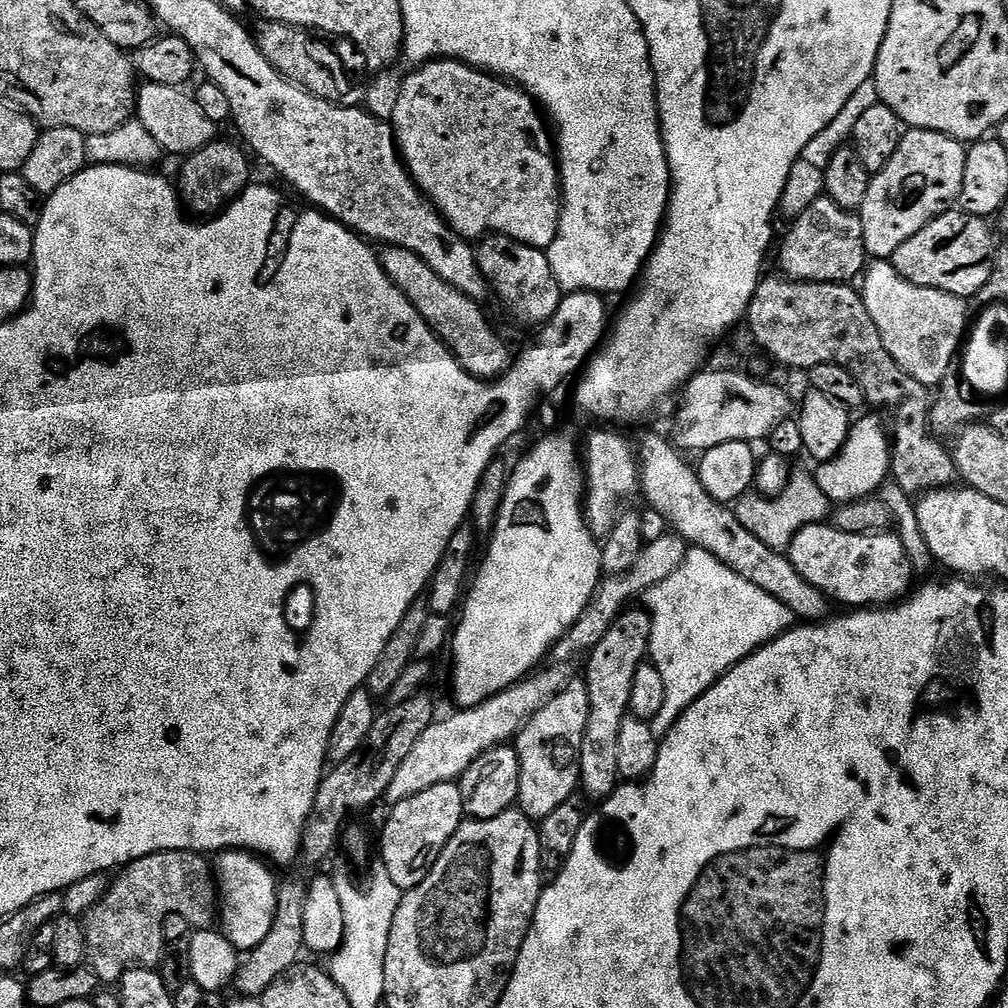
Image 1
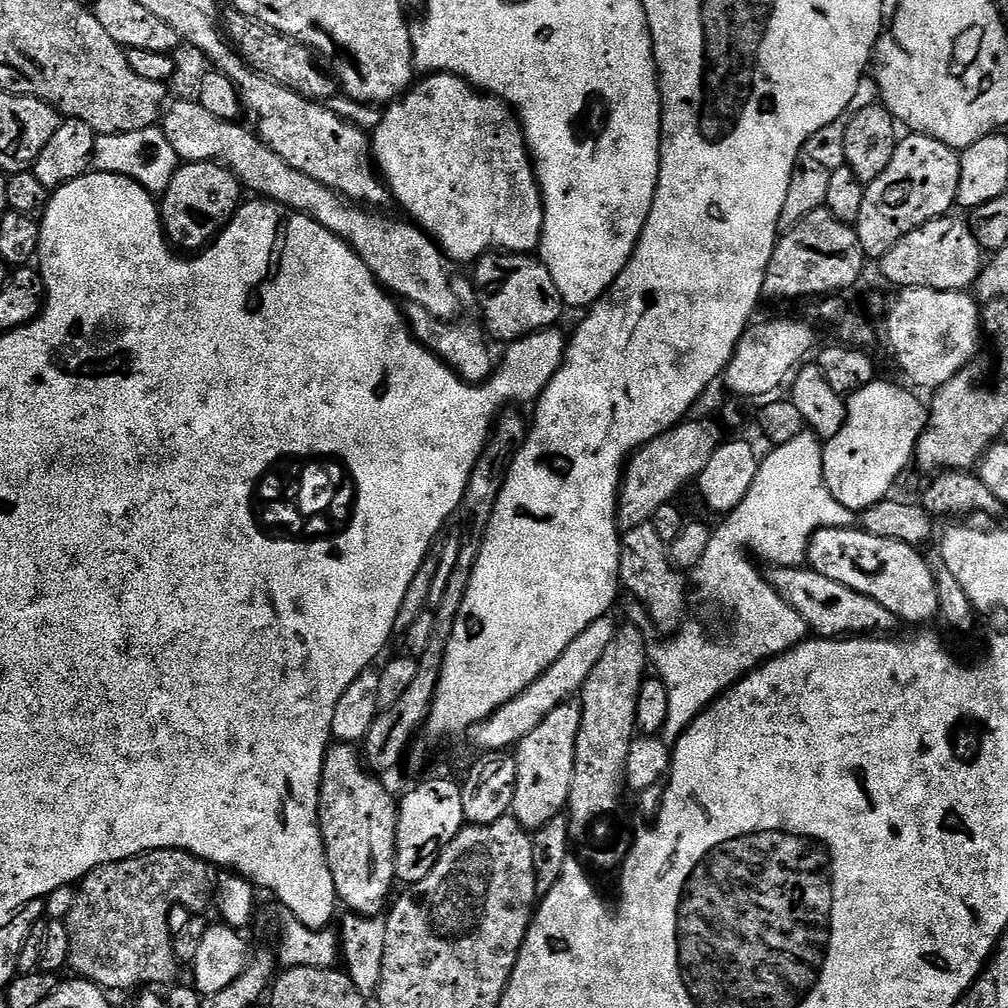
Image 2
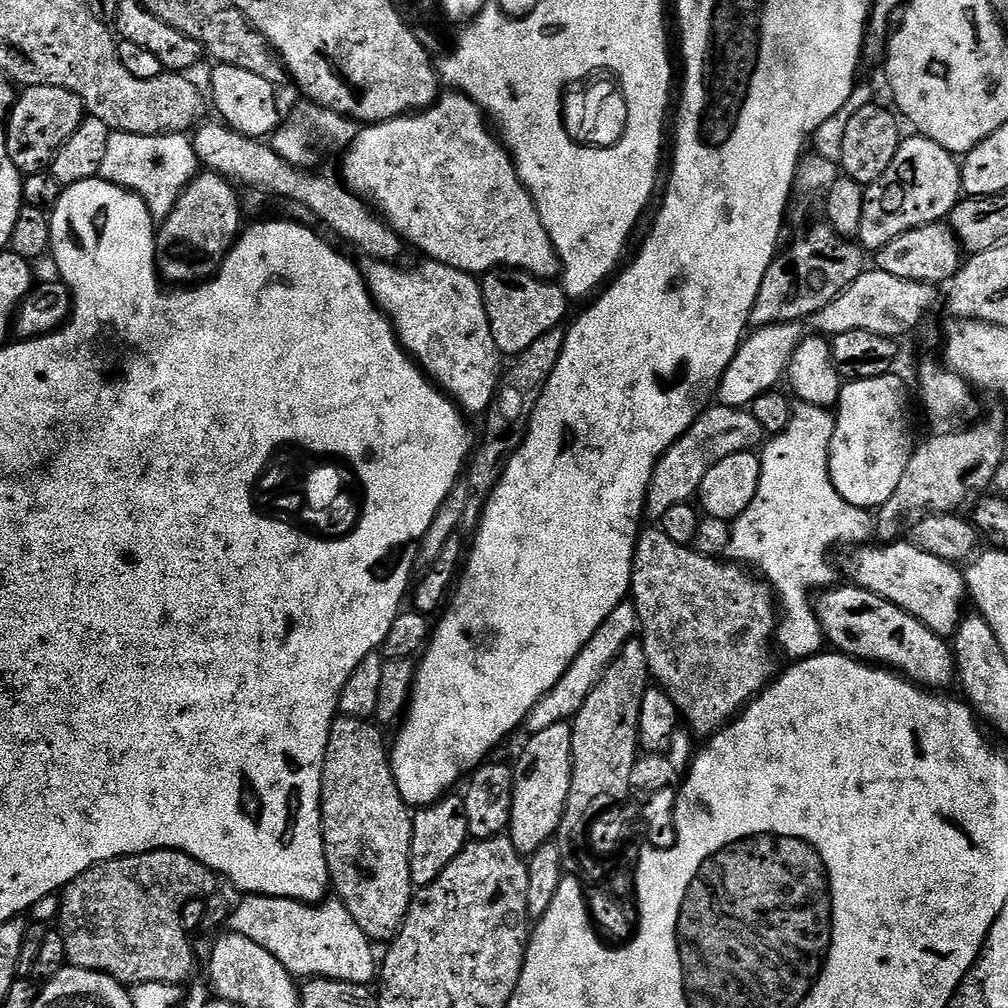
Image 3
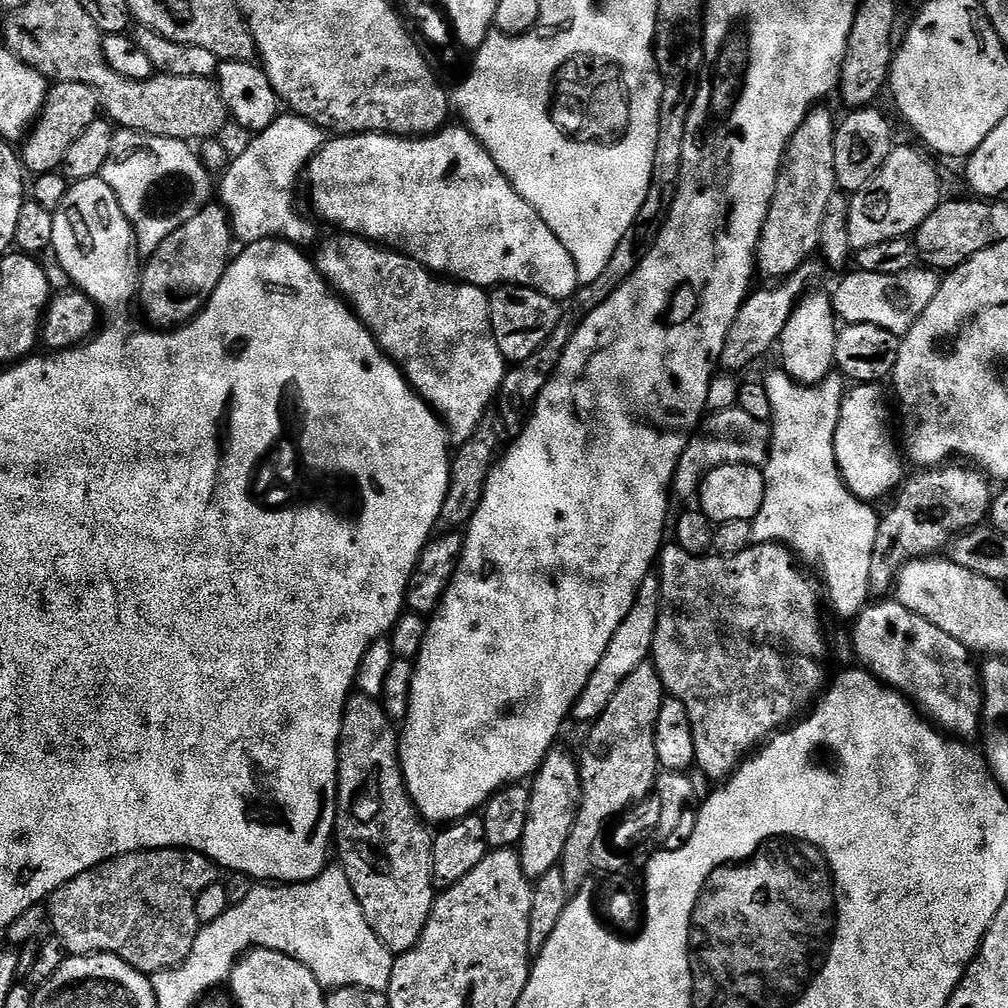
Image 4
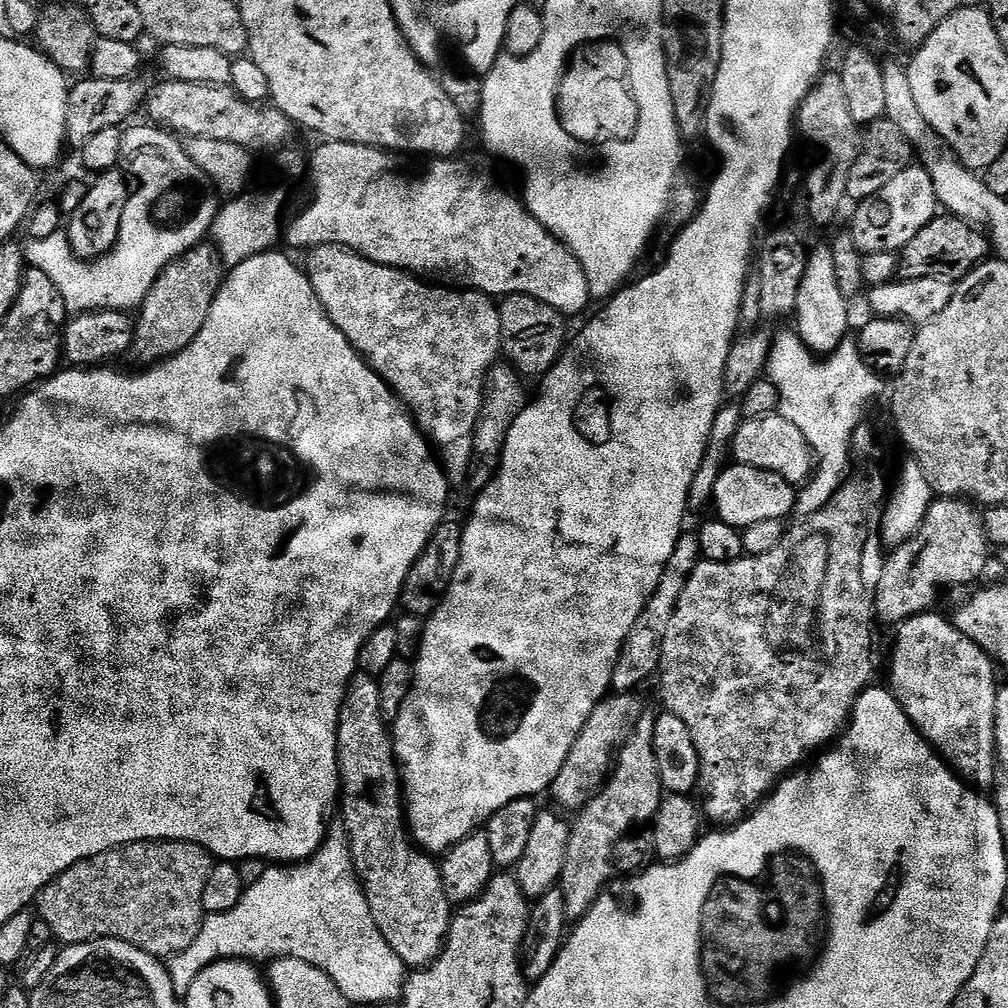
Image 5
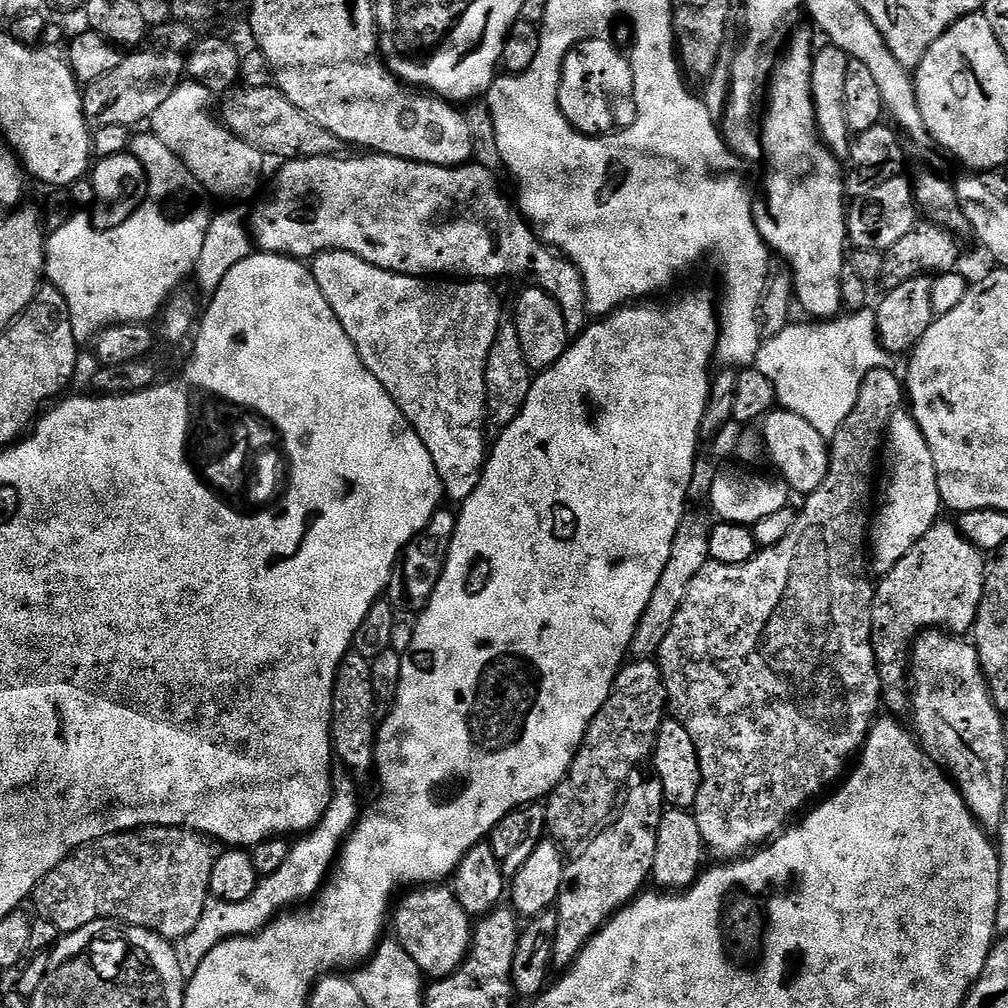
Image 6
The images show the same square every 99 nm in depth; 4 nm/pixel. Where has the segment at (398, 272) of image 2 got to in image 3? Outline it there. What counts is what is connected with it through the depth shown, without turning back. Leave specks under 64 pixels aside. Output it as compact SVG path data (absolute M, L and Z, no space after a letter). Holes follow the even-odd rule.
M223 122L208 123L201 123L191 137L197 161L207 171L216 172L237 185L245 184L248 188L257 188L260 192L269 192L272 196L281 196L284 200L293 200L294 203L309 208L334 235L341 236L358 251L365 252L368 260L396 262L406 251L404 241L384 221L384 217L348 191L339 179L331 180L328 176L315 176L315 171L295 168L272 149L271 143L255 136L243 136Z

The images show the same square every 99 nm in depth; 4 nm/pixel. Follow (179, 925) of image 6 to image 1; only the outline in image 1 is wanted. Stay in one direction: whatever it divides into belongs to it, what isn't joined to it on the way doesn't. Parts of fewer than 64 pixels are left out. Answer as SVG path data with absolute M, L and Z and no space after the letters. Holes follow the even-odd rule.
M170 850L169 852L155 852L149 856L143 856L137 860L133 860L132 863L124 865L111 877L109 886L104 892L104 896L100 901L89 909L86 915L82 918L84 926L84 934L86 936L85 944L85 957L87 967L92 969L92 972L97 978L97 981L103 982L104 980L108 984L115 985L119 981L120 977L133 966L156 966L159 965L160 960L163 958L163 952L165 949L165 940L163 938L163 919L170 914L181 915L185 919L185 922L189 926L195 926L200 930L208 930L213 927L214 921L218 916L218 889L216 881L214 879L214 868L211 863L207 864L205 857L198 852L183 852L182 850Z

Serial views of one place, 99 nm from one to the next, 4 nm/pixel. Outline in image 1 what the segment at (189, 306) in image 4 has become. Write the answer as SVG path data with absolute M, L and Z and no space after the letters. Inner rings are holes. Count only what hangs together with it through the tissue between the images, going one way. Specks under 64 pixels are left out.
M223 138L211 140L209 144L202 146L202 150L192 153L181 163L184 165L180 168L178 195L181 205L193 217L211 218L217 215L249 187L248 179L252 176L249 153L239 143L236 144L231 144Z

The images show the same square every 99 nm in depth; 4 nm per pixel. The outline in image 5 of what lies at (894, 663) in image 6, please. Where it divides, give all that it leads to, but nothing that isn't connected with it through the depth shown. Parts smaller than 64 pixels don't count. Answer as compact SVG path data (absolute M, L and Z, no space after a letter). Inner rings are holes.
M936 498L933 499L930 510L926 510L926 518L922 526L905 544L891 549L887 553L882 566L882 578L874 589L874 616L884 624L898 626L912 616L919 616L921 612L935 609L936 599L943 588L960 588L963 584L975 585L984 567L988 564L988 535L984 533L984 517L981 509L975 503L964 498Z

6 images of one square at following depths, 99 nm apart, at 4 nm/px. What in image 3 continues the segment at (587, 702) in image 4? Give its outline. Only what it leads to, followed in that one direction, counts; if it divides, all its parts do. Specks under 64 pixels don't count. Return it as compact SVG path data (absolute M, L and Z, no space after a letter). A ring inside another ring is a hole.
M635 603L619 604L610 614L610 618L606 618L606 622L602 622L602 626L598 626L594 638L590 638L590 642L586 642L586 646L582 646L578 658L574 658L570 670L566 670L566 674L562 674L558 686L554 686L554 690L547 692L536 703L534 710L530 710L526 721L527 731L529 733L541 732L546 730L546 726L562 724L575 718L582 710L588 695L594 690L596 683L603 678L605 670L616 661L616 655L622 650L622 646L627 640L633 639L637 632Z

